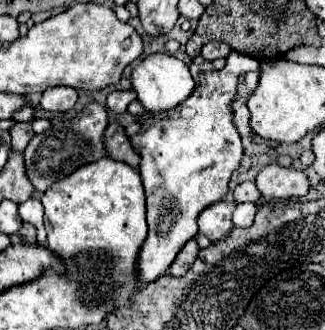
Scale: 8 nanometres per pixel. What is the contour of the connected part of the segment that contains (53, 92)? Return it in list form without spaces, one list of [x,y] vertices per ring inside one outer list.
[[[51,87],[41,95],[39,105],[45,111],[53,111],[53,113],[63,113],[73,109],[73,105],[77,103],[77,89],[73,87]]]

